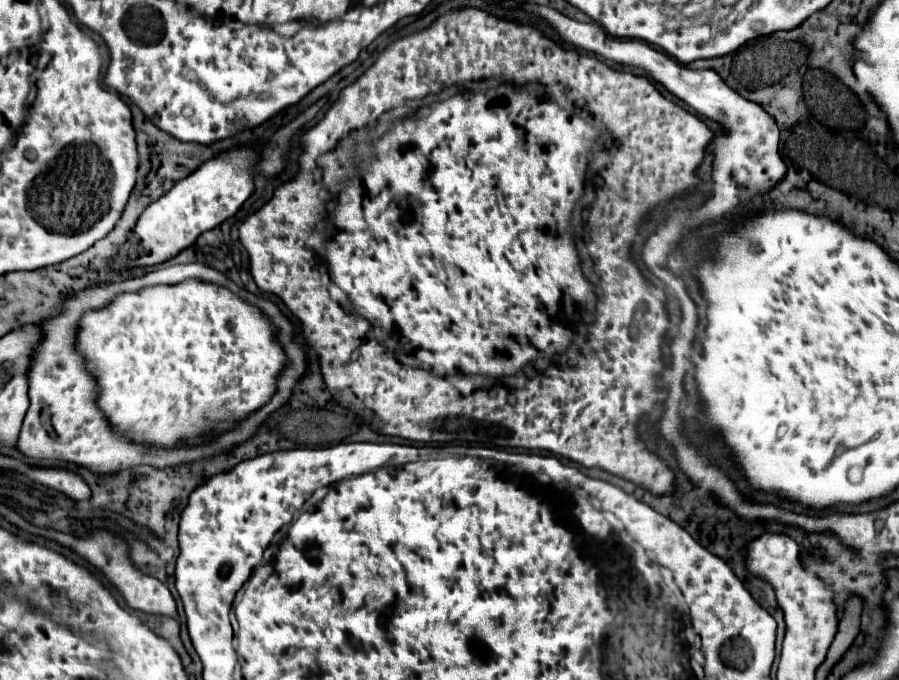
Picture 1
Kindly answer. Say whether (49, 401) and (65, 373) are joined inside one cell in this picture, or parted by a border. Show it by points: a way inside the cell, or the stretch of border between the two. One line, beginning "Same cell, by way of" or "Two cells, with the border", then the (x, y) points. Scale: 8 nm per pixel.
Same cell, by way of (58, 386)

